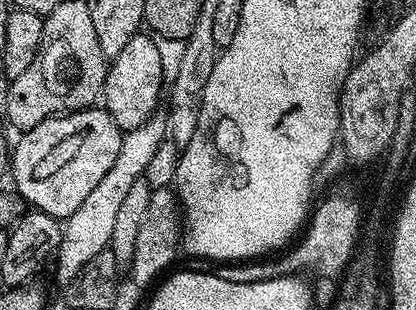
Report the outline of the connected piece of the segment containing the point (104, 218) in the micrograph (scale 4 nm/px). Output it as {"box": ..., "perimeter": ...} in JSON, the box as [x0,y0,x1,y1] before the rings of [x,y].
{"box":[54,115,167,283],"perimeter":[[[153,115],[146,123],[136,129],[127,130],[121,136],[118,159],[114,159],[114,167],[106,171],[106,179],[101,179],[98,187],[94,187],[94,191],[90,191],[90,195],[86,195],[85,201],[78,206],[78,211],[74,211],[74,215],[70,215],[63,222],[60,245],[54,254],[56,277],[60,283],[74,279],[74,275],[78,275],[78,271],[86,267],[86,263],[90,263],[94,255],[98,255],[98,251],[111,246],[114,222],[121,204],[126,200],[130,187],[134,187],[134,183],[143,178],[146,163],[150,163],[154,151],[158,151],[160,144],[166,140],[167,131],[167,120],[163,116]]]}

